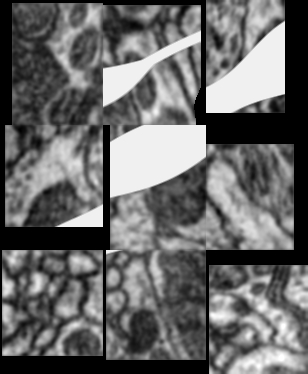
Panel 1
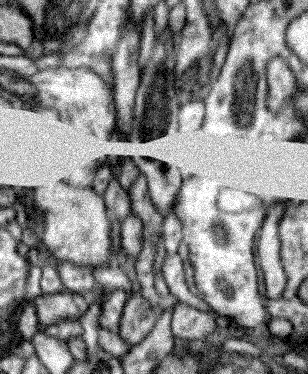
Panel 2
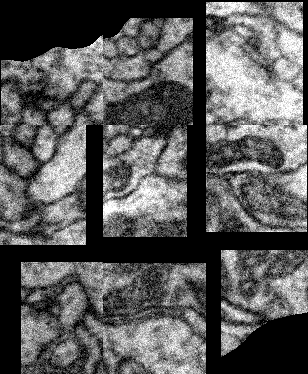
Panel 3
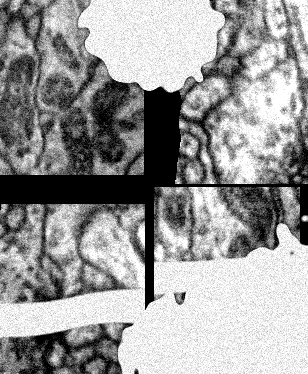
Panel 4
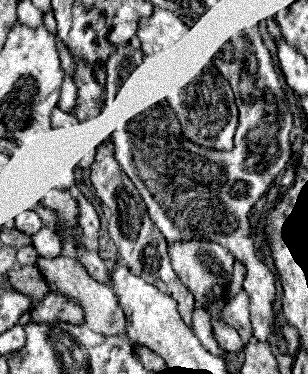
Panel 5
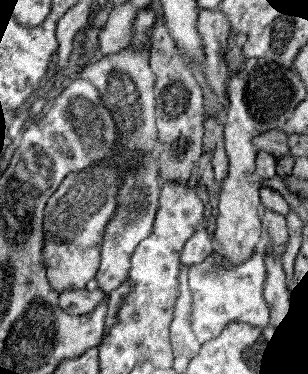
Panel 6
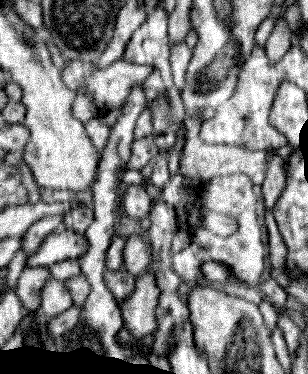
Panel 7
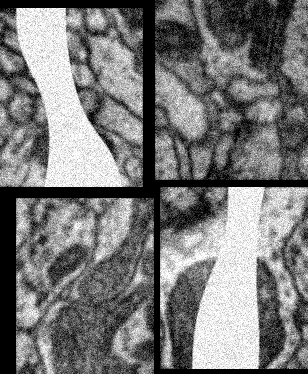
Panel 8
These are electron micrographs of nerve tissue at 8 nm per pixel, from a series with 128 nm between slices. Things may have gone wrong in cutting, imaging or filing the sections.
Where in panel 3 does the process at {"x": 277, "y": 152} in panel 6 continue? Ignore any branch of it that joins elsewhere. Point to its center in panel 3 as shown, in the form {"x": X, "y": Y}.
{"x": 5, "y": 192}

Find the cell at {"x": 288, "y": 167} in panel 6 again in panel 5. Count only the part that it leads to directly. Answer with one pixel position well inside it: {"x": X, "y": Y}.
{"x": 26, "y": 256}

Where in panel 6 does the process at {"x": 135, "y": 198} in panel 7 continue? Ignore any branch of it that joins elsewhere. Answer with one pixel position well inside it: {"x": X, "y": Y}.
{"x": 198, "y": 246}

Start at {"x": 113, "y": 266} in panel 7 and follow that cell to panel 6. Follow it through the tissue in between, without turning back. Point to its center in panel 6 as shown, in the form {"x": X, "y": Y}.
{"x": 264, "y": 163}

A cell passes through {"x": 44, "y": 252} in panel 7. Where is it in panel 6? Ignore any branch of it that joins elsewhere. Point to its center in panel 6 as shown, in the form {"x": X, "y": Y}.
{"x": 272, "y": 199}

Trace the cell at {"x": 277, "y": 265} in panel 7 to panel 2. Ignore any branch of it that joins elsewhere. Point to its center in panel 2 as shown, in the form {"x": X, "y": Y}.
{"x": 268, "y": 253}

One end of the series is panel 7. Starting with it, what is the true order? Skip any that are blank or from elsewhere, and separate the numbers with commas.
7, 2, 4, 3, 8, 1, 5, 6

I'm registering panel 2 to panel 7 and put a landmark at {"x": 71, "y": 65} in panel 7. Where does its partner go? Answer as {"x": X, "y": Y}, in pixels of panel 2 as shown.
{"x": 61, "y": 82}

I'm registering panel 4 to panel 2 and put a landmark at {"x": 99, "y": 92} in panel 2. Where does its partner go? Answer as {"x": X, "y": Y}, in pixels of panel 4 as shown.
{"x": 285, "y": 123}

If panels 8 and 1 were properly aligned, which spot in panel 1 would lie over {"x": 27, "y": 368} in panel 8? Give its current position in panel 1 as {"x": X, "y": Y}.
{"x": 147, "y": 304}

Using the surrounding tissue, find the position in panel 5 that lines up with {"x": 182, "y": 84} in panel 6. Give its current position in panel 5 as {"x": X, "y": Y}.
{"x": 152, "y": 287}

